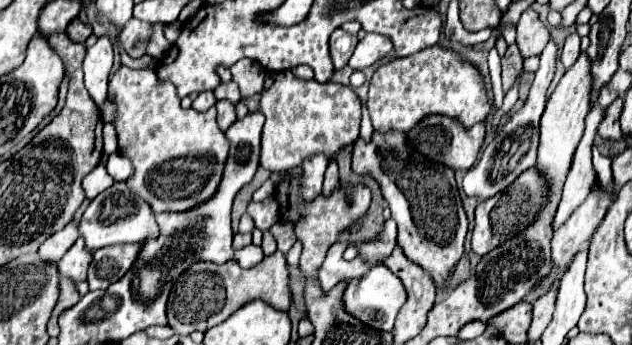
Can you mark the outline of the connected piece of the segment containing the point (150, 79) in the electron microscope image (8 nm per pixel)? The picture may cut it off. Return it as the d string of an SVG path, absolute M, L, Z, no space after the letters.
M120 67L108 83L108 95L116 105L114 121L118 151L130 159L134 173L126 181L154 213L186 211L210 199L222 177L228 157L228 139L216 125L216 109L182 109L172 83L162 83L154 69L134 71Z

